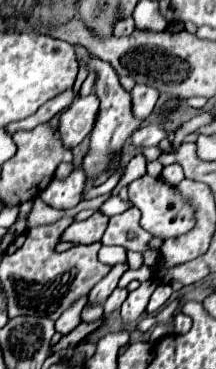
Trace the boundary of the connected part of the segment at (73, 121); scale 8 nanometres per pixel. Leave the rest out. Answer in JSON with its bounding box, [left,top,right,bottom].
[56,95,98,149]

